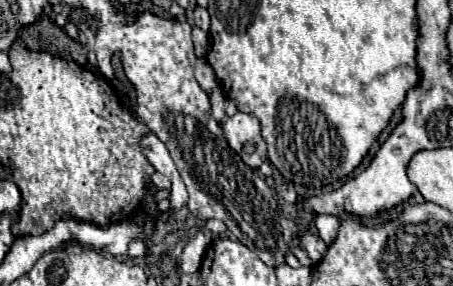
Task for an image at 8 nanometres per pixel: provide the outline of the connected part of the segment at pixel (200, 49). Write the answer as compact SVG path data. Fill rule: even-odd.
M193 26L193 42L195 42L195 54L199 56L199 58L203 58L205 54L207 54L207 50L209 50L209 34L207 32L203 32L201 28L197 28L197 26Z

